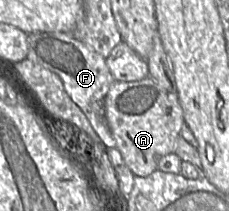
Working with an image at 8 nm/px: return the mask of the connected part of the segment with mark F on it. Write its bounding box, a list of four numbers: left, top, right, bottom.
[27,32,116,148]

